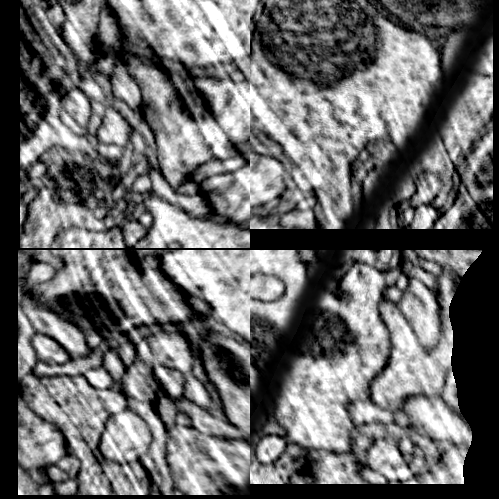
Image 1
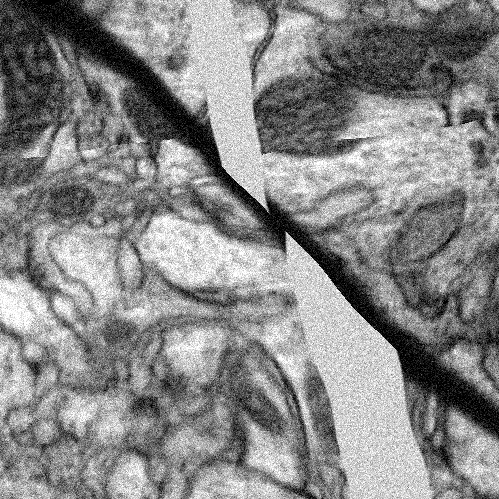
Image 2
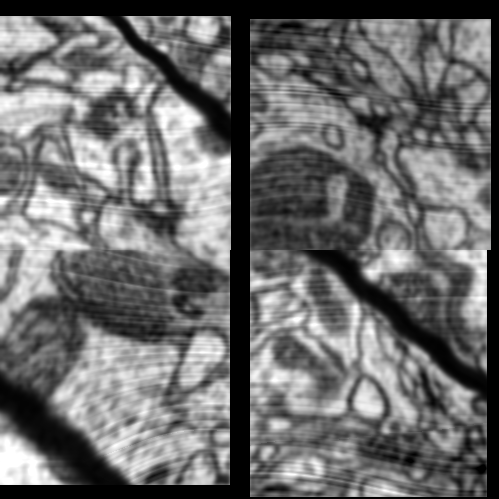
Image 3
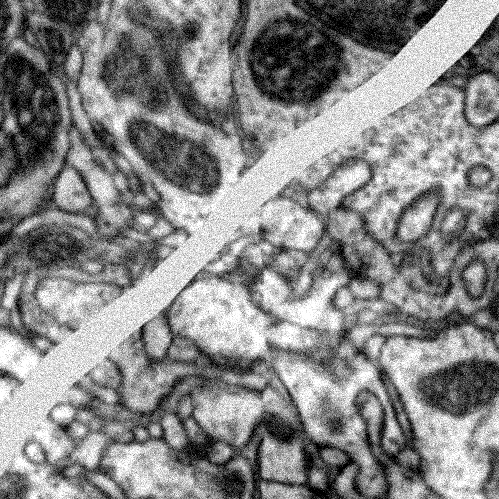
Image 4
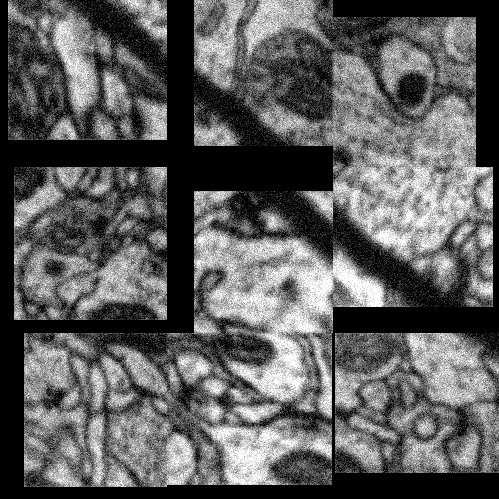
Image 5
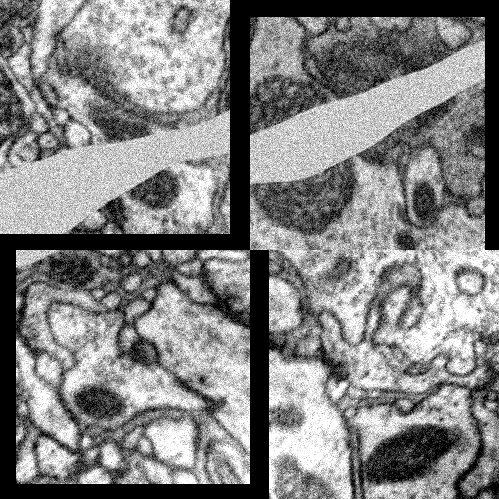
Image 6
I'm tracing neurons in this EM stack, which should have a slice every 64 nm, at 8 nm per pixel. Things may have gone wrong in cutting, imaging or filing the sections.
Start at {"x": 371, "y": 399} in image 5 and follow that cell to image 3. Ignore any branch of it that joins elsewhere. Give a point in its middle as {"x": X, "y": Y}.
{"x": 95, "y": 192}

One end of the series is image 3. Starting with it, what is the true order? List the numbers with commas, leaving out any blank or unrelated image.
3, 4, 2, 6, 1, 5

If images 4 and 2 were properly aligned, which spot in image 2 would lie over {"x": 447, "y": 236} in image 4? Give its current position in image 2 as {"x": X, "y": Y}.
{"x": 453, "y": 254}

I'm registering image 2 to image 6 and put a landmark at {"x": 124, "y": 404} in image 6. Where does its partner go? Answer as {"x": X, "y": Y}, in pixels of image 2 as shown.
{"x": 137, "y": 330}

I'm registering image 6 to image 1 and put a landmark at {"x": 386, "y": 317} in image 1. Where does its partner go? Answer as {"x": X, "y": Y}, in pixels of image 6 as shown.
{"x": 474, "y": 424}

